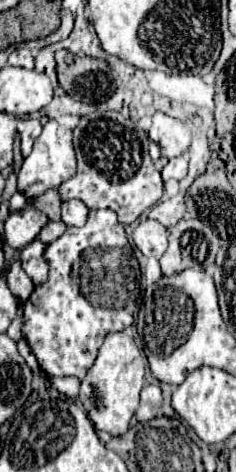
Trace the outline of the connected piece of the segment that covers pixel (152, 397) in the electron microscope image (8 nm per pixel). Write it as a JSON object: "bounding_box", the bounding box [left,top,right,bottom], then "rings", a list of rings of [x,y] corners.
{"bounding_box":[135,384,163,422],"rings":[[[147,384],[141,390],[141,406],[135,412],[135,422],[147,422],[147,420],[155,418],[161,410],[161,402],[163,402],[161,388],[153,386],[153,384]]]}

